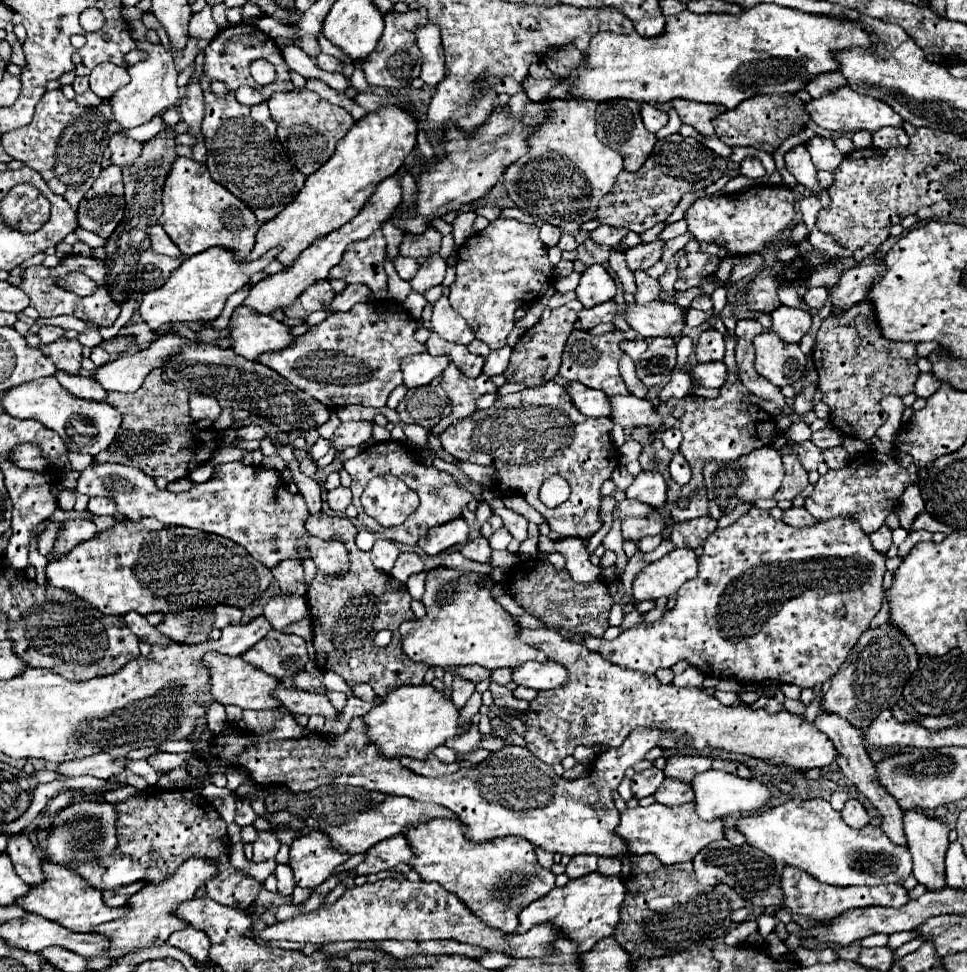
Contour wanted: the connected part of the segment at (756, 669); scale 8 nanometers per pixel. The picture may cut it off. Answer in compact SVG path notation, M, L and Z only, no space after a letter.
M752 508L748 514L744 514L742 518L738 518L732 526L722 528L722 530L714 530L706 538L704 552L700 556L698 576L694 580L688 580L678 590L676 606L672 610L668 610L656 624L646 626L646 624L640 622L638 626L622 632L614 640L606 640L606 638L596 638L596 636L582 634L582 644L586 648L594 650L594 652L600 652L612 664L618 664L618 666L630 668L630 670L638 670L638 672L644 672L644 674L654 674L658 668L670 668L678 660L688 660L688 664L696 666L706 676L734 678L734 680L746 682L746 684L756 684L756 682L772 680L772 682L796 684L800 688L812 688L814 684L826 682L830 676L834 676L838 672L840 664L846 660L846 656L850 654L852 646L858 642L860 634L870 626L872 618L878 614L878 610L882 606L882 598L884 598L884 590L882 590L882 576L886 572L884 562L886 562L886 556L882 556L880 552L876 552L872 548L868 534L864 534L862 528L856 522L852 522L850 518L834 518L834 520L828 520L828 522L818 522L816 526L810 526L810 528L794 528L794 526L784 524L782 520L774 520L768 510Z

